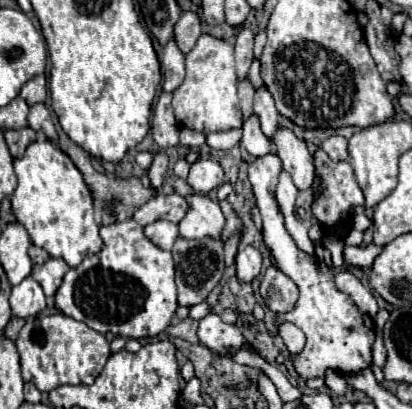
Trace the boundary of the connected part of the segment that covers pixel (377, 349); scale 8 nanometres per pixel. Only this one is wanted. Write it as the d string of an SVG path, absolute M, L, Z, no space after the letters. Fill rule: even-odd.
M378 329L378 335L376 335L376 343L372 347L372 363L382 367L386 363L386 349L384 349L384 343L382 343L382 331Z

